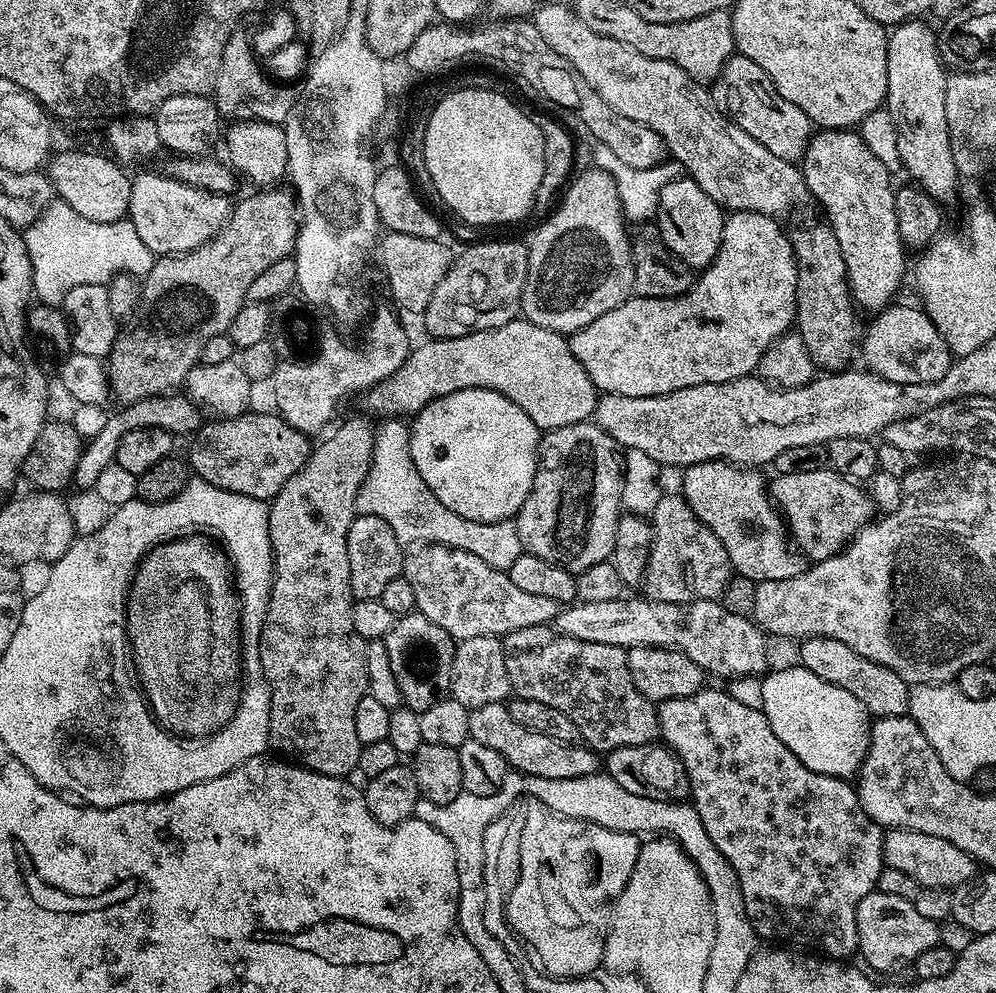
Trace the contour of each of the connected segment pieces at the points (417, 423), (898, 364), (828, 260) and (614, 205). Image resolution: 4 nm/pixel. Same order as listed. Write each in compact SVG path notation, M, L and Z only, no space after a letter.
M471 388L446 394L417 412L410 424L410 458L422 474L422 482L430 486L434 498L454 514L470 518L470 522L502 522L519 512L530 486L534 486L536 462L540 454L541 429L530 422L530 414L514 406L510 398L494 390Z
M893 303L869 319L872 321L868 324L868 333L862 336L867 371L899 384L934 382L946 374L954 357L923 307L911 308L908 304L900 303Z
M827 222L820 224L800 224L796 229L791 229L790 239L792 242L792 253L796 259L796 322L795 331L799 332L802 339L806 342L806 350L810 350L810 358L815 362L817 369L820 370L840 370L845 367L844 364L852 356L852 347L857 347L858 332L856 336L856 315L857 309L852 303L852 291L848 288L848 275L846 274L846 264L842 258L842 250L838 246L838 238L834 238L834 230Z
M588 166L578 176L563 189L559 197L560 209L533 234L532 240L527 241L528 273L522 301L523 319L561 334L571 334L582 330L582 326L590 326L594 318L602 318L606 310L614 310L614 306L629 300L634 292L636 263L632 260L632 242L618 198L618 186L610 174L595 166Z

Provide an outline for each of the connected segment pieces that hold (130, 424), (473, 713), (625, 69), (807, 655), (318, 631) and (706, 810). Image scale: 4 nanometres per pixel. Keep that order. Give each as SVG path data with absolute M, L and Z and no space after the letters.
M169 394L166 396L155 396L149 400L139 400L134 404L117 407L117 412L113 411L109 415L106 426L102 426L102 431L94 434L83 445L80 457L78 458L78 466L72 475L72 484L75 487L95 489L98 482L98 474L102 474L102 470L106 470L106 466L110 466L116 459L116 451L118 450L118 442L122 442L122 438L126 438L126 434L130 434L130 430L138 430L139 428L161 428L173 434L179 432L188 432L192 434L201 427L202 416L201 409L193 404L184 394Z
M490 702L486 706L478 706L469 711L468 717L470 718L469 737L482 742L482 746L498 750L498 754L506 758L509 769L513 772L534 778L582 778L601 771L601 757L593 749L583 743L558 742L558 738L546 738L546 734L534 734L534 730L518 726L518 722L510 718L507 703Z
M543 4L534 12L542 42L554 54L562 54L590 82L606 106L658 133L664 139L667 155L721 208L729 213L757 212L781 218L809 199L803 171L793 161L770 154L742 126L727 120L718 110L711 91L694 82L686 70L665 60L646 58L646 54L590 30L569 5L567 8L564 4Z
M807 636L799 641L799 663L810 669L822 682L830 682L834 686L842 686L842 690L850 690L858 702L873 717L903 716L908 711L908 689L910 685L894 670L886 666L878 666L878 662L870 662L870 658L862 658L858 650L850 650L846 642L838 642L838 638L826 638L825 636Z
M367 415L364 416L352 416L340 429L337 430L333 436L325 435L324 441L321 444L317 443L312 449L310 458L306 462L306 466L302 466L302 470L298 470L298 474L294 474L294 478L290 478L282 486L282 490L278 490L278 494L273 496L269 506L268 513L270 514L270 546L272 547L272 553L274 554L274 578L272 579L272 589L270 590L270 610L266 610L266 622L262 626L262 642L260 643L260 657L262 658L262 670L266 674L266 678L270 682L272 687L272 697L270 698L270 730L269 745L273 751L278 750L279 755L282 755L285 759L291 760L293 763L299 764L301 767L308 768L312 772L326 774L330 777L346 778L354 772L360 764L360 756L363 745L358 742L358 734L355 733L354 727L354 709L358 707L358 702L362 702L362 698L368 695L368 675L366 674L366 650L368 649L367 643L358 634L358 630L354 630L354 614L352 613L352 605L354 603L354 597L350 590L350 558L346 558L346 534L350 534L350 526L353 520L356 519L358 513L356 510L356 499L360 493L360 487L362 482L366 478L366 474L370 470L370 462L372 461L372 455L374 454L374 442L376 441L376 428L374 427L373 421L369 419Z
M705 686L700 691L690 694L686 698L670 698L659 701L656 713L660 723L660 736L663 743L675 752L682 762L688 775L688 791L690 803L698 810L698 818L702 818L702 826L706 826L706 834L710 834L714 846L726 854L726 862L734 866L734 874L738 874L738 882L742 886L742 902L746 902L748 921L754 926L757 937L764 942L779 942L784 946L795 946L800 950L815 950L821 957L841 962L849 959L851 952L858 948L858 902L866 898L866 894L876 891L876 883L880 871L886 867L884 862L884 834L885 829L875 824L860 805L860 794L852 788L847 779L839 776L827 776L810 770L797 756L790 751L770 730L770 722L759 708L742 706L738 698L734 698L727 690L720 692L711 686Z

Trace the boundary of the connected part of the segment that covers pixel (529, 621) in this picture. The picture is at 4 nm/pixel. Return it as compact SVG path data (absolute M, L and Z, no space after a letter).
M441 544L411 545L404 553L402 574L414 589L415 611L430 618L434 626L442 626L457 642L483 636L503 638L526 626L551 625L562 607L554 598L526 594L510 582L505 569L482 562L478 554Z

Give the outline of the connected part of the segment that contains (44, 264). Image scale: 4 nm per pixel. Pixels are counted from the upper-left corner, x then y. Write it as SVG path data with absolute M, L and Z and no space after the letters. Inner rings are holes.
M53 202L40 217L22 232L24 245L30 254L32 291L42 304L63 305L66 294L74 286L87 284L107 285L113 276L127 274L137 278L148 275L154 254L142 242L132 221L125 218L118 222L90 222L74 211L74 206Z

